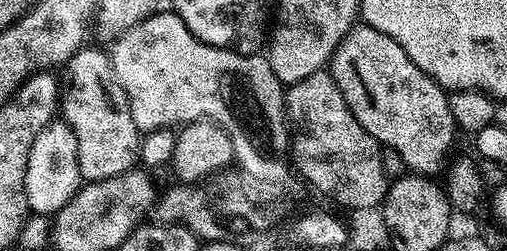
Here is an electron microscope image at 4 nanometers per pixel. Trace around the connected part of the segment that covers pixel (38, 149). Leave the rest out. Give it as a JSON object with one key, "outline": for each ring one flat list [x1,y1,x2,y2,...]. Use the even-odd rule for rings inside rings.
{"outline":[[51,121,48,126,32,141,32,149,28,153,28,165,24,177,26,190,26,206,33,214,45,217,53,216,57,211,78,192,84,180,80,173,78,154,76,153,76,137,72,129,64,121]]}

